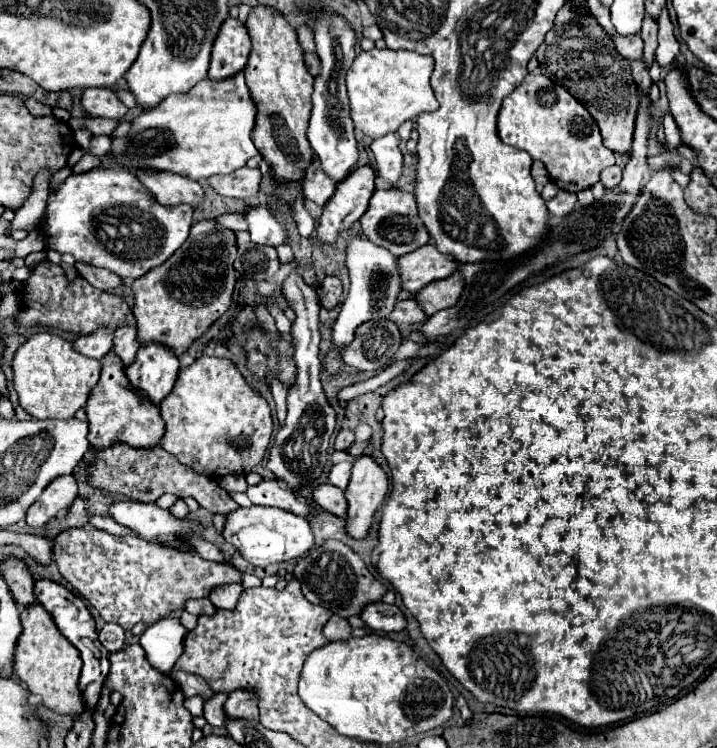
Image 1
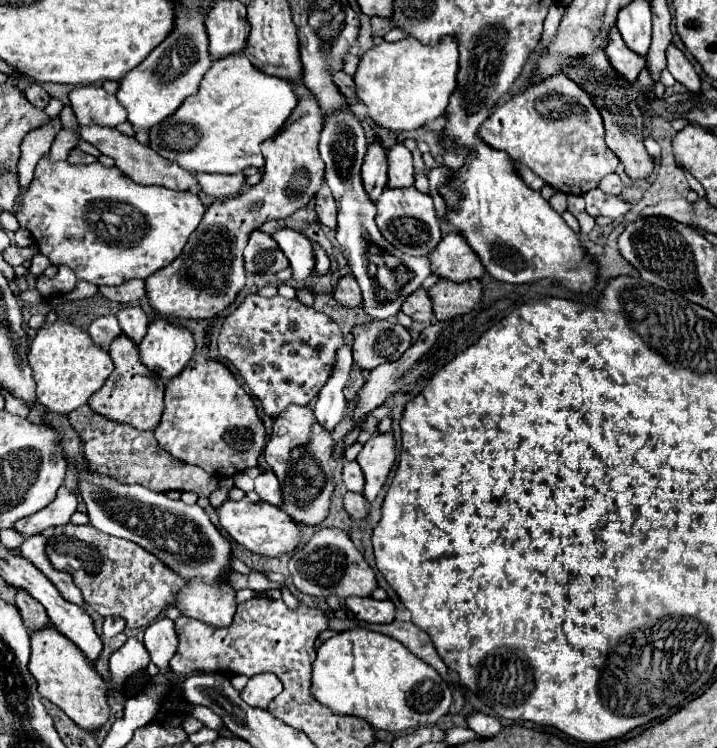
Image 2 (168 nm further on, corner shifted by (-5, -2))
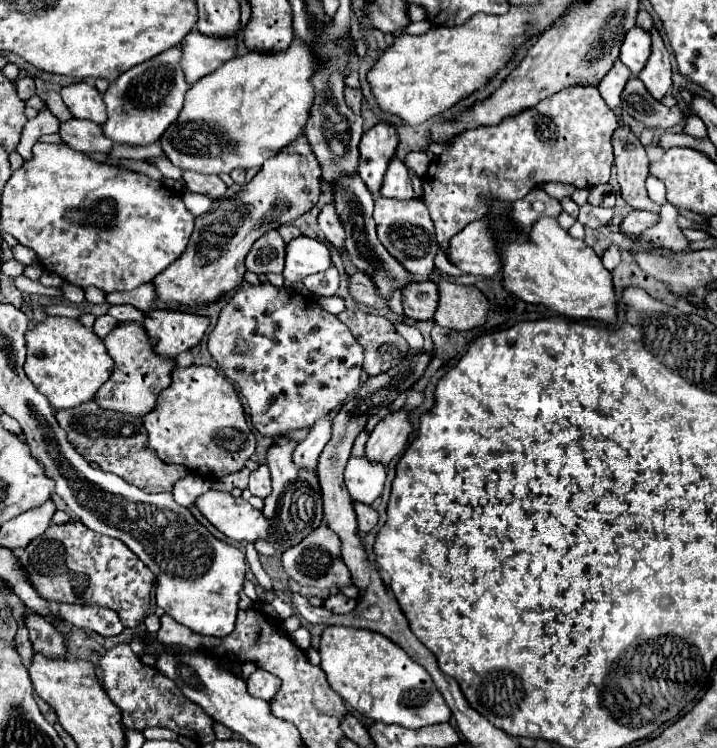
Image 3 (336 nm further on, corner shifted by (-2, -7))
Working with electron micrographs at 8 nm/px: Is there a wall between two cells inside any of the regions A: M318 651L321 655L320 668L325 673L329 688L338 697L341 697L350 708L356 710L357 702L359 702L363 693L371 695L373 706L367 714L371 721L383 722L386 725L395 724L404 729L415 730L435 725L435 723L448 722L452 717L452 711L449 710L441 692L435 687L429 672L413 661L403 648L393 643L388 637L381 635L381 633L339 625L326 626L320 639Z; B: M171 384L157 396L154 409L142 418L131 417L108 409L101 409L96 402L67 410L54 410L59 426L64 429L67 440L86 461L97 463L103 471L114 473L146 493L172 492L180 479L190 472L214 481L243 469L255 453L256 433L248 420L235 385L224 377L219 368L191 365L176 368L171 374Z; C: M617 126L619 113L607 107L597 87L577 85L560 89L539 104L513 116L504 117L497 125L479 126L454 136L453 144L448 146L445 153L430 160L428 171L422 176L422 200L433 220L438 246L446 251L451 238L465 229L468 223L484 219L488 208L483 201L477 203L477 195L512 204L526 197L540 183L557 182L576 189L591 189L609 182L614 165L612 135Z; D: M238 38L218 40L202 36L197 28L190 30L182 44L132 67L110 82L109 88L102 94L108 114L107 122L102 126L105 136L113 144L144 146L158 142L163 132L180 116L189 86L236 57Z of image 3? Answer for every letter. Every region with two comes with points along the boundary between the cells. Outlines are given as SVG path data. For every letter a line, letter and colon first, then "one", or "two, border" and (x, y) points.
A: one
B: two, border (142, 418), (142, 425), (147, 433), (148, 446), (164, 462), (182, 464), (190, 471)
C: one
D: two, border (182, 44), (181, 66), (184, 76), (190, 84)

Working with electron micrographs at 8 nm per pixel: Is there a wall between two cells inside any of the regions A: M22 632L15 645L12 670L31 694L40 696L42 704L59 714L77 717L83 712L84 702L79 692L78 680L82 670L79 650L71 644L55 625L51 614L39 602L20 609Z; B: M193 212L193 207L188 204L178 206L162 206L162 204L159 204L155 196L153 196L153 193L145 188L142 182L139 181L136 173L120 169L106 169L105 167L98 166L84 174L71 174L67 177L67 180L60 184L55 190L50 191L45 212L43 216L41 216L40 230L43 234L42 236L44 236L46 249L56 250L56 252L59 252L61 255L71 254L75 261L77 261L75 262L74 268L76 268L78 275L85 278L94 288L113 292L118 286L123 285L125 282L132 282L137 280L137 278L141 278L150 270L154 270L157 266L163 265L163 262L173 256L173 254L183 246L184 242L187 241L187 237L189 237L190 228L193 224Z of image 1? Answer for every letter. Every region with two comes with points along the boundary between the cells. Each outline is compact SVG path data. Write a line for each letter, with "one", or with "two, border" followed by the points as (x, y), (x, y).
A: one
B: two, border (77, 261), (85, 261), (90, 265), (109, 269), (124, 282)

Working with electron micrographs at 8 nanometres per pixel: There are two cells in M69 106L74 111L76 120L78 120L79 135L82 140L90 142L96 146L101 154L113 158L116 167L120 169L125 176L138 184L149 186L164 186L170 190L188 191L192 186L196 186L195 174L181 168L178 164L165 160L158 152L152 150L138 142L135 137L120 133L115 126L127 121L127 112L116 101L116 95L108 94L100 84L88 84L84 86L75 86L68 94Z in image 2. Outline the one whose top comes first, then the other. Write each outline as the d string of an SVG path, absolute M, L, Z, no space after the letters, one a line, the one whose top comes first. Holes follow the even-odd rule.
M100 84L75 86L68 94L69 106L74 111L80 127L102 125L115 128L127 121L127 112Z
M89 125L89 127L80 127L79 135L82 140L90 142L92 146L96 146L101 154L113 158L116 163L115 166L125 176L129 176L131 180L138 184L164 186L164 188L178 191L188 191L197 184L195 174L185 170L185 168L181 168L178 164L165 160L158 152L152 150L152 147L142 145L135 137L120 133L119 129L102 125Z

